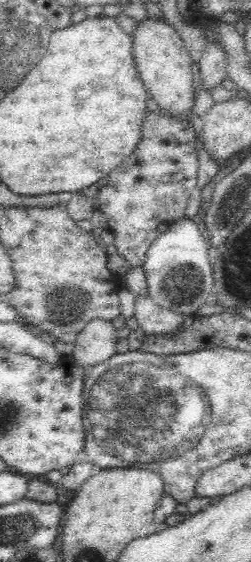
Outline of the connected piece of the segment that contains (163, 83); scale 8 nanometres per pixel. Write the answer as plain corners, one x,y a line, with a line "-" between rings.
163,19
139,21
133,34
133,58
138,73
160,110
175,118
187,118
196,102
191,73
192,58
177,31

